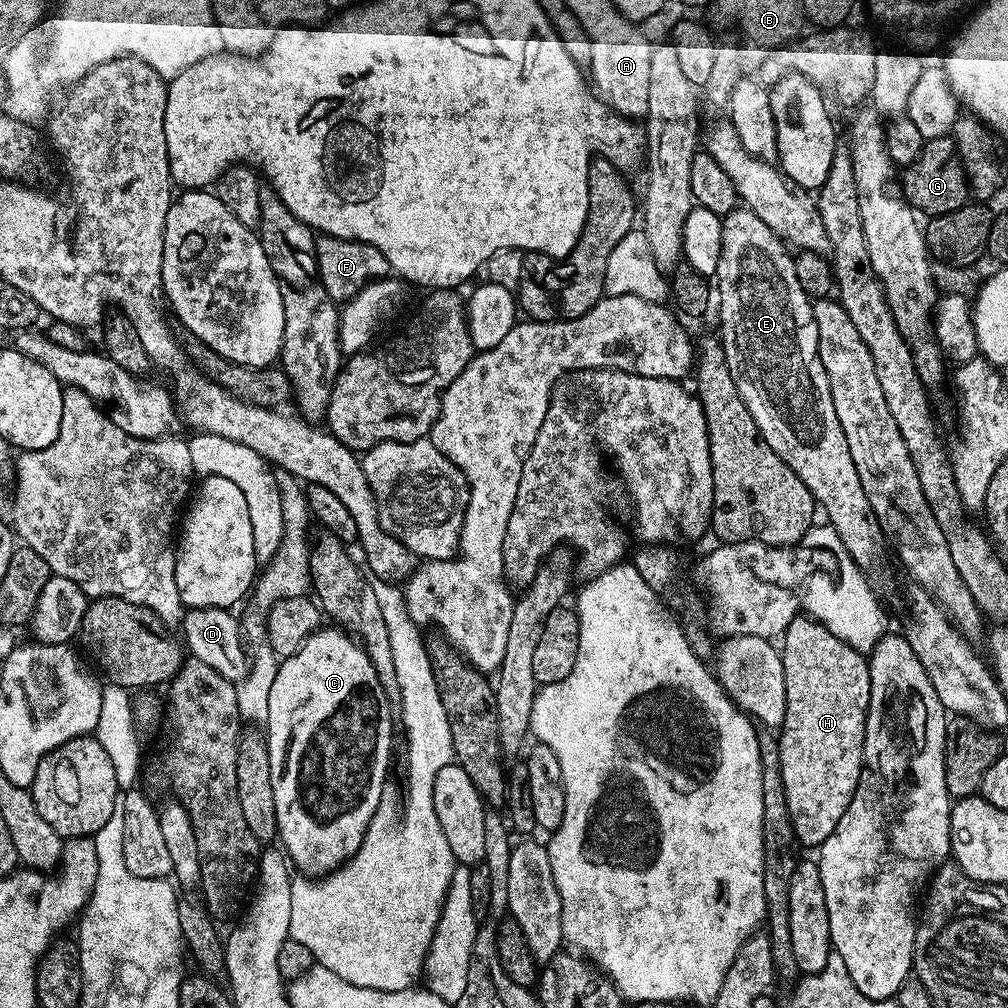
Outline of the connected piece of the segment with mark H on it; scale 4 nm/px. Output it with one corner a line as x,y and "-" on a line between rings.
807,614
794,617
788,629
784,631
780,657
782,658
782,670
786,674
786,718
778,732
782,786
786,786
786,806
790,814
790,822
794,826
796,839
805,849
816,850
826,842
826,838
830,838
830,834
834,834
842,814
846,814
852,797
856,794
856,787
860,781
860,770
864,767
864,731
866,730
866,718
870,706
870,670
865,653
854,650
846,642
842,642
842,638
830,634
830,630
826,630
824,624
812,619

